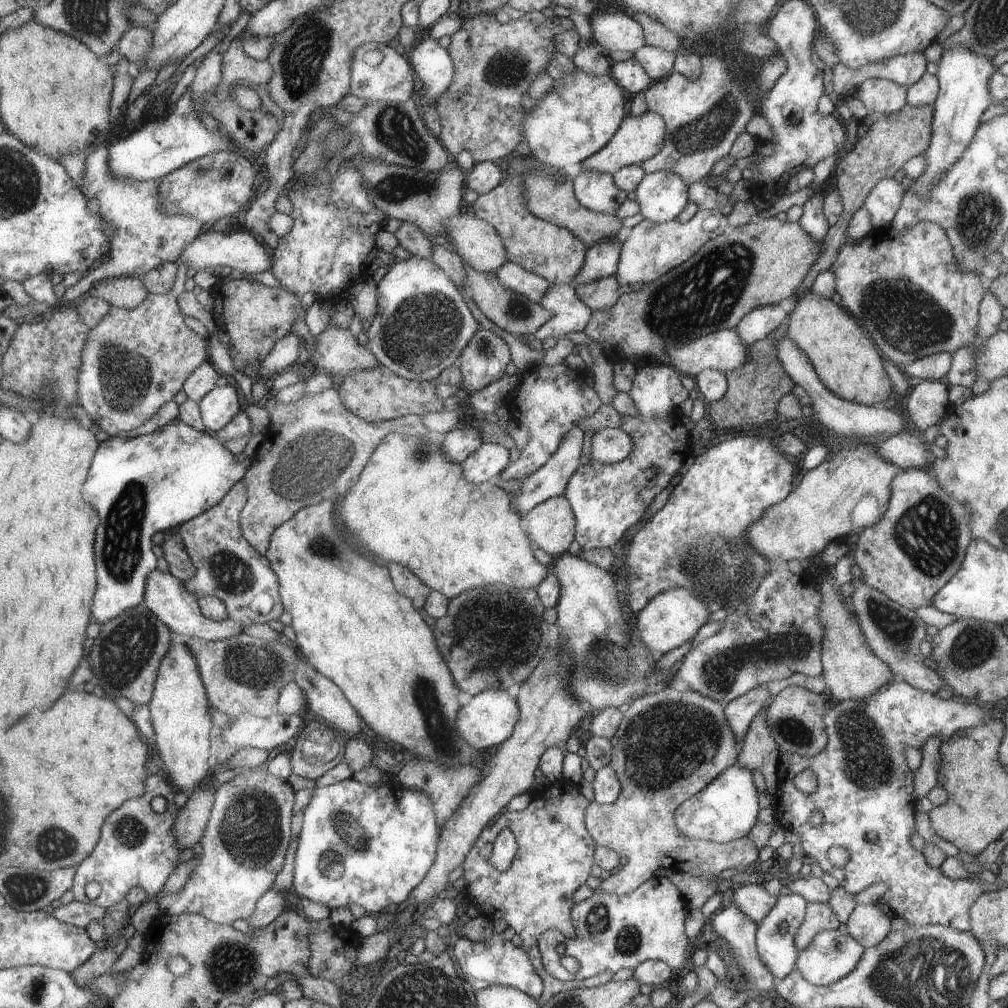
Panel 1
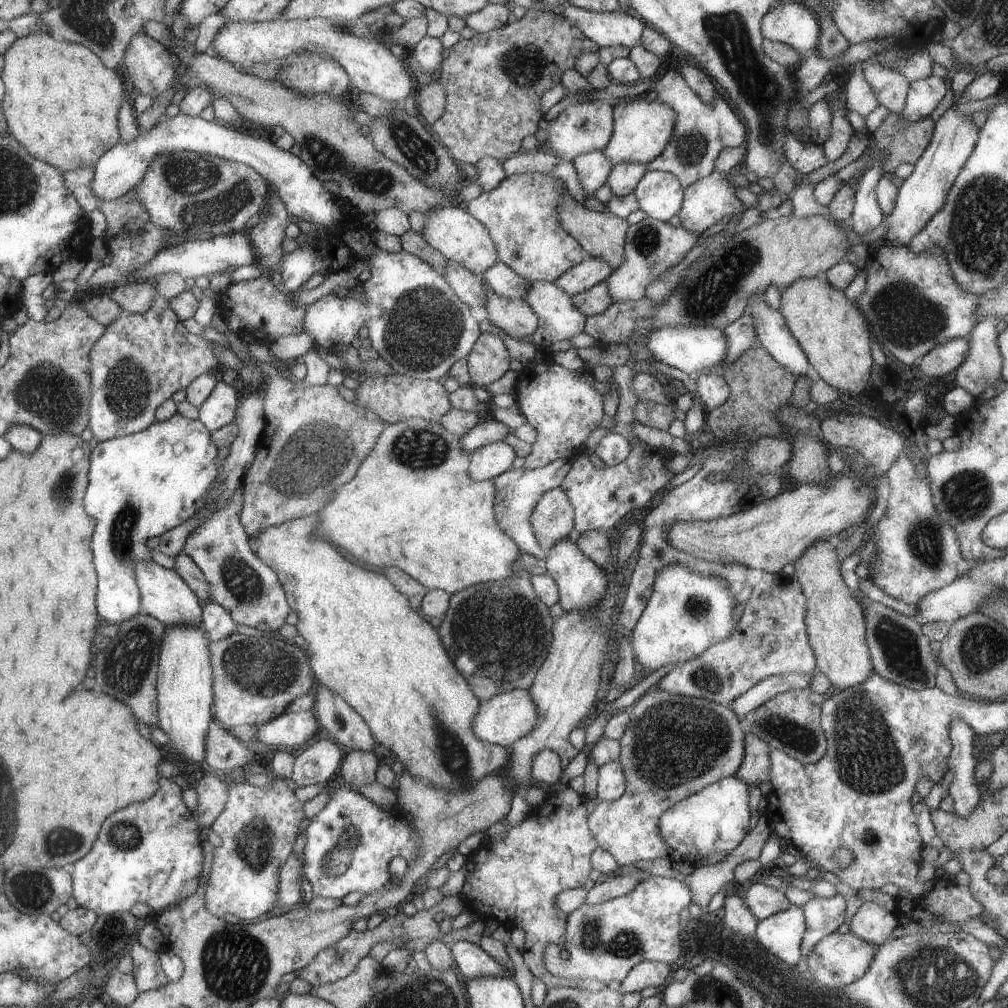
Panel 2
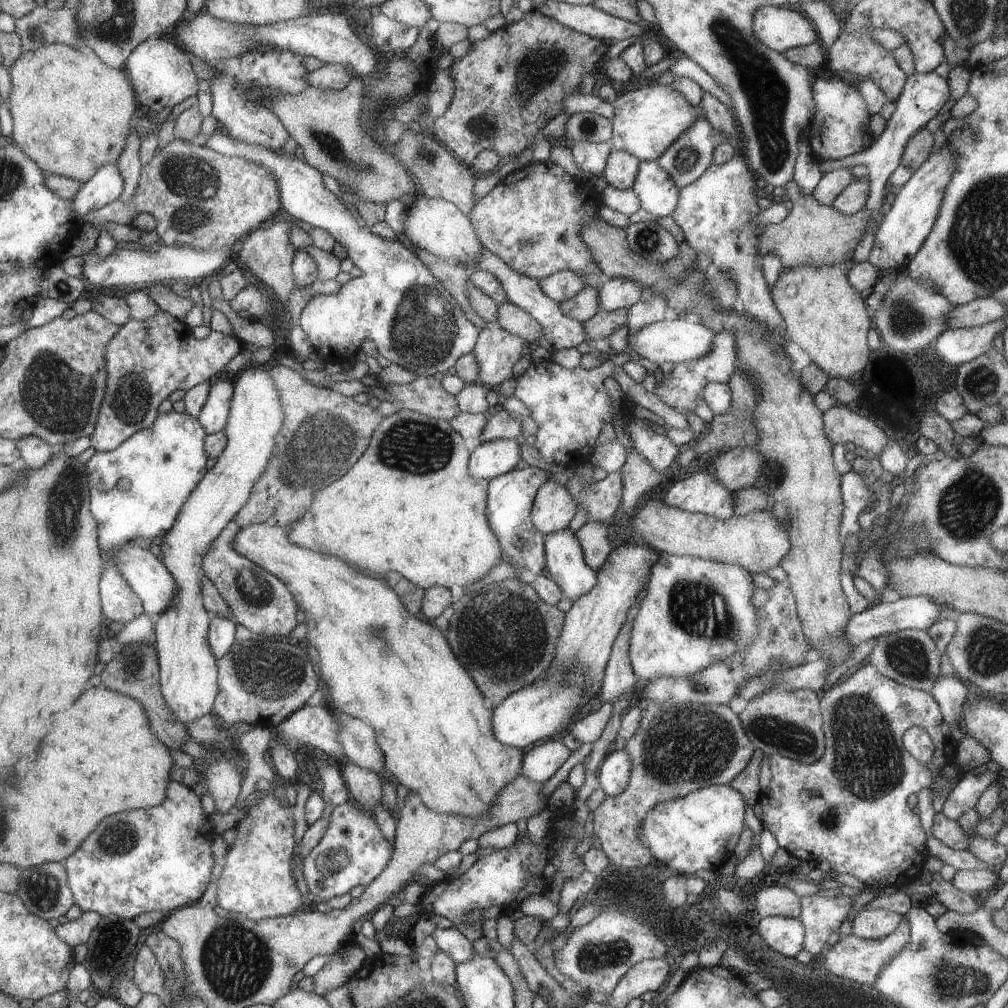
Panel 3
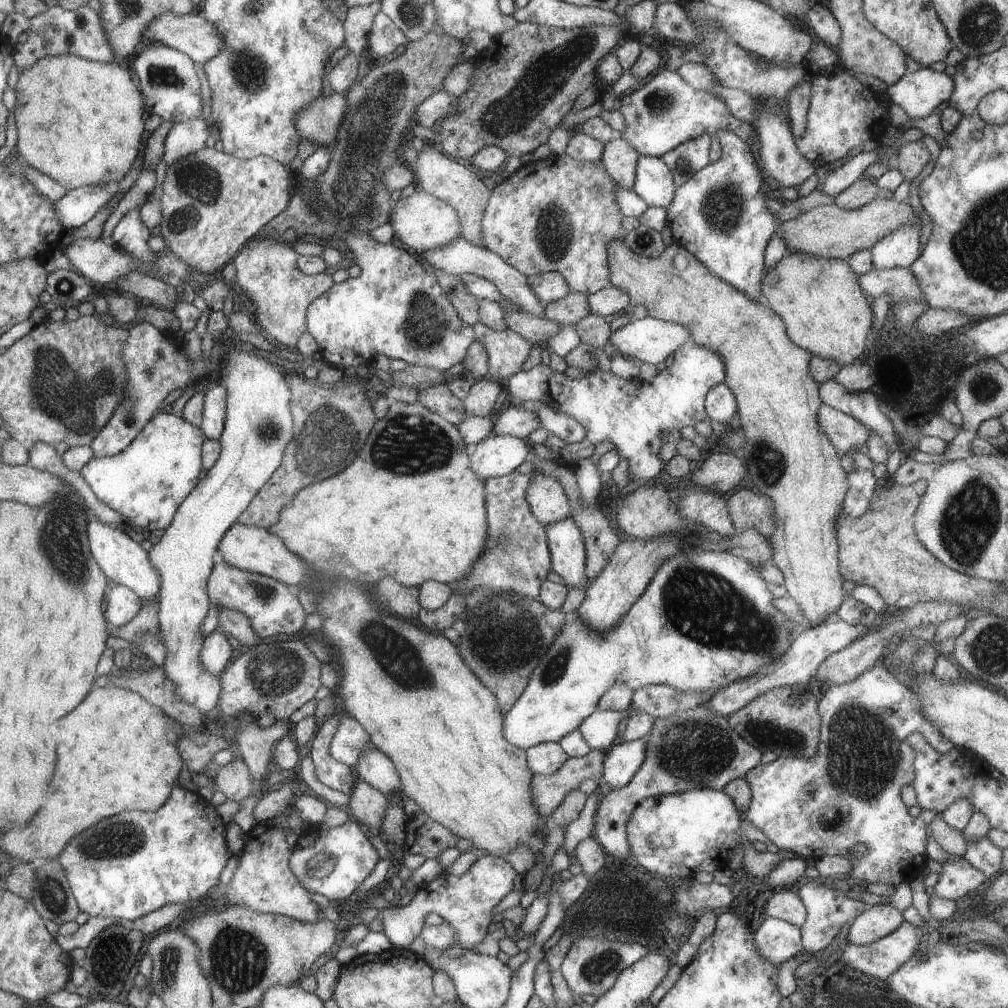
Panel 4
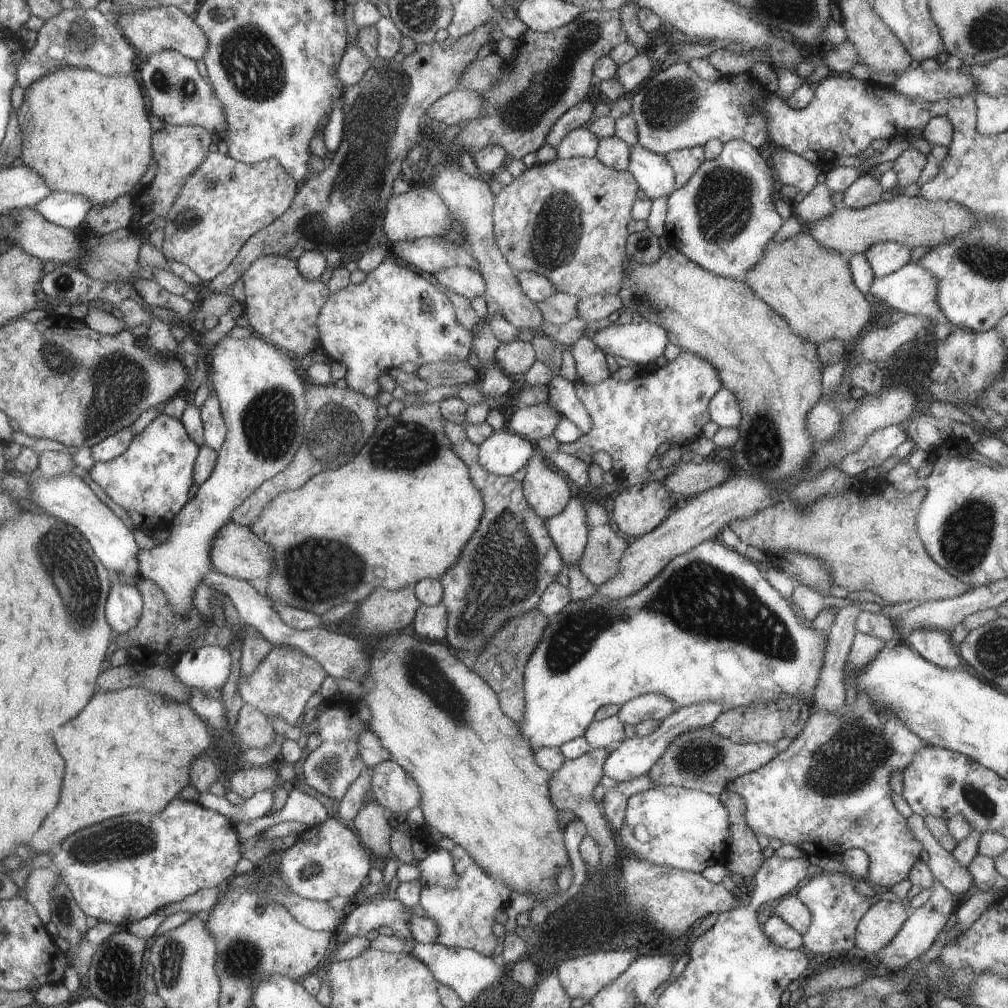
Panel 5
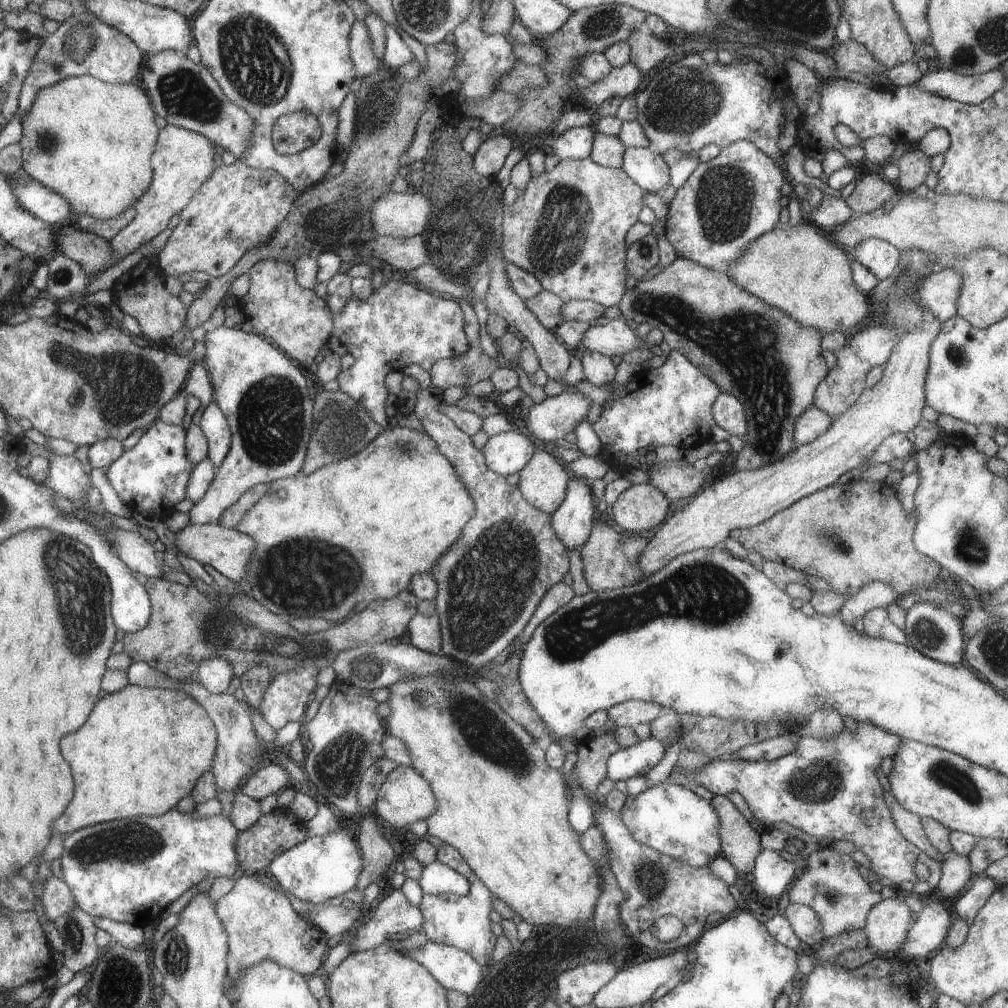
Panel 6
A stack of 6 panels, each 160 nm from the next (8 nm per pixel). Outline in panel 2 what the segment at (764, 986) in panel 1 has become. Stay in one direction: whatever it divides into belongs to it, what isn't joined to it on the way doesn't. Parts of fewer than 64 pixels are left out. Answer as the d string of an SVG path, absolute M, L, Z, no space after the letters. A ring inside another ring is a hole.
M738 896L726 898L723 922L723 924L726 924L726 928L730 928L734 934L740 934L744 938L752 938L755 936L758 922L756 916L750 913L742 898L738 898Z

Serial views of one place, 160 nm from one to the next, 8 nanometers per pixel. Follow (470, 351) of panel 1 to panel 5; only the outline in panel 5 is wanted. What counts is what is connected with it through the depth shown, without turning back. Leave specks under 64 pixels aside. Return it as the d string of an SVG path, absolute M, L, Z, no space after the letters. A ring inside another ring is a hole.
M518 338L509 343L499 343L495 350L496 363L507 375L524 375L537 361L532 346L532 342Z

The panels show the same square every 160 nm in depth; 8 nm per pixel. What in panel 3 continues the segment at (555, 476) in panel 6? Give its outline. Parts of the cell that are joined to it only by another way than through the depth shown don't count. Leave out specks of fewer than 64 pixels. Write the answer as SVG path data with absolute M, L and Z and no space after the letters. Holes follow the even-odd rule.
M550 478L537 493L538 504L533 504L533 523L546 534L568 529L578 505L565 485Z

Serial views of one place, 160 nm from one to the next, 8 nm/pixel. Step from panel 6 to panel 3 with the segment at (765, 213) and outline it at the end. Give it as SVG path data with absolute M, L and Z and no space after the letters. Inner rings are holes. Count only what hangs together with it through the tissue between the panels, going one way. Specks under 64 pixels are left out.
M704 93L701 107L705 110L705 119L717 132L729 137L727 142L735 148L735 155L726 164L710 166L700 179L683 186L679 193L677 208L670 215L682 228L684 240L695 248L697 254L710 255L713 270L728 273L736 282L744 312L765 324L766 328L770 329L771 339L779 346L787 345L788 338L784 333L785 320L773 301L770 286L761 269L760 242L765 227L755 223L756 215L760 212L759 198L754 194L756 176L750 172L749 164L742 158L740 138L732 109L708 93Z

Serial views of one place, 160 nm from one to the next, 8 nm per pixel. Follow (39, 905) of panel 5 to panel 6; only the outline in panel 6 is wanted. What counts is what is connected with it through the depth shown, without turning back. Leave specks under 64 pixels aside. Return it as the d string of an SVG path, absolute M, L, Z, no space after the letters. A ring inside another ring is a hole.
M53 877L44 880L43 886L44 892L39 900L42 912L48 920L55 922L60 916L64 916L76 908L77 904L74 902L74 896L72 896L66 881Z

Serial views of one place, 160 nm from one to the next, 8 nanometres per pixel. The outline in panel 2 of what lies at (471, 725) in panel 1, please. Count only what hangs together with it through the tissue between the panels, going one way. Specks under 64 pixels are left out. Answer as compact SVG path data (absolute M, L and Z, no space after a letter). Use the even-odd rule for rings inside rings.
M515 689L498 694L492 700L482 700L480 711L473 721L474 733L486 743L501 745L509 750L522 736L530 735L537 727L538 720L541 720L541 714L532 699L528 689Z

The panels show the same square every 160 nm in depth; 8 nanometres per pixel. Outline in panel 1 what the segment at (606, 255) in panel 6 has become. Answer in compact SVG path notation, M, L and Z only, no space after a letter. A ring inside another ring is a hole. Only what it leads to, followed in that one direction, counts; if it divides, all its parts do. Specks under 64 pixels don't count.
M520 176L507 177L490 192L480 195L478 200L469 206L469 210L481 220L488 221L501 234L509 250L509 262L520 264L528 272L546 278L552 285L573 285L585 266L589 248L580 237L574 236L568 229L559 228L530 213L526 208L526 201L521 197L523 183Z

